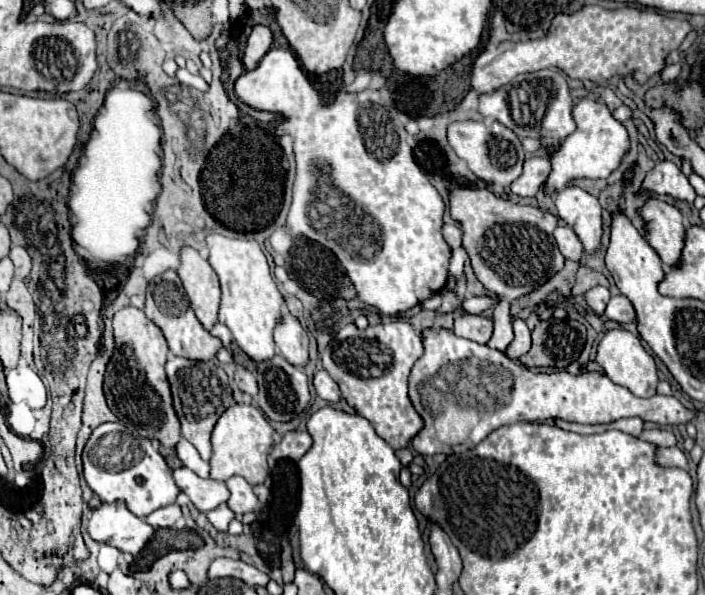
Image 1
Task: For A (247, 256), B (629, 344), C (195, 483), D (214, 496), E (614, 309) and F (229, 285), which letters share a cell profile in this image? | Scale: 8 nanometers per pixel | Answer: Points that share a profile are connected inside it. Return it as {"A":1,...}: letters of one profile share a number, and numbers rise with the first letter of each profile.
{"A":1,"B":2,"C":3,"D":3,"E":4,"F":1}

